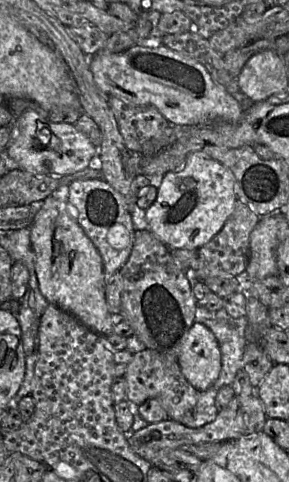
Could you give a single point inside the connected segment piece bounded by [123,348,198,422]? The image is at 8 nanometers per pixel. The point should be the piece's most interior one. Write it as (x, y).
(148, 375)

